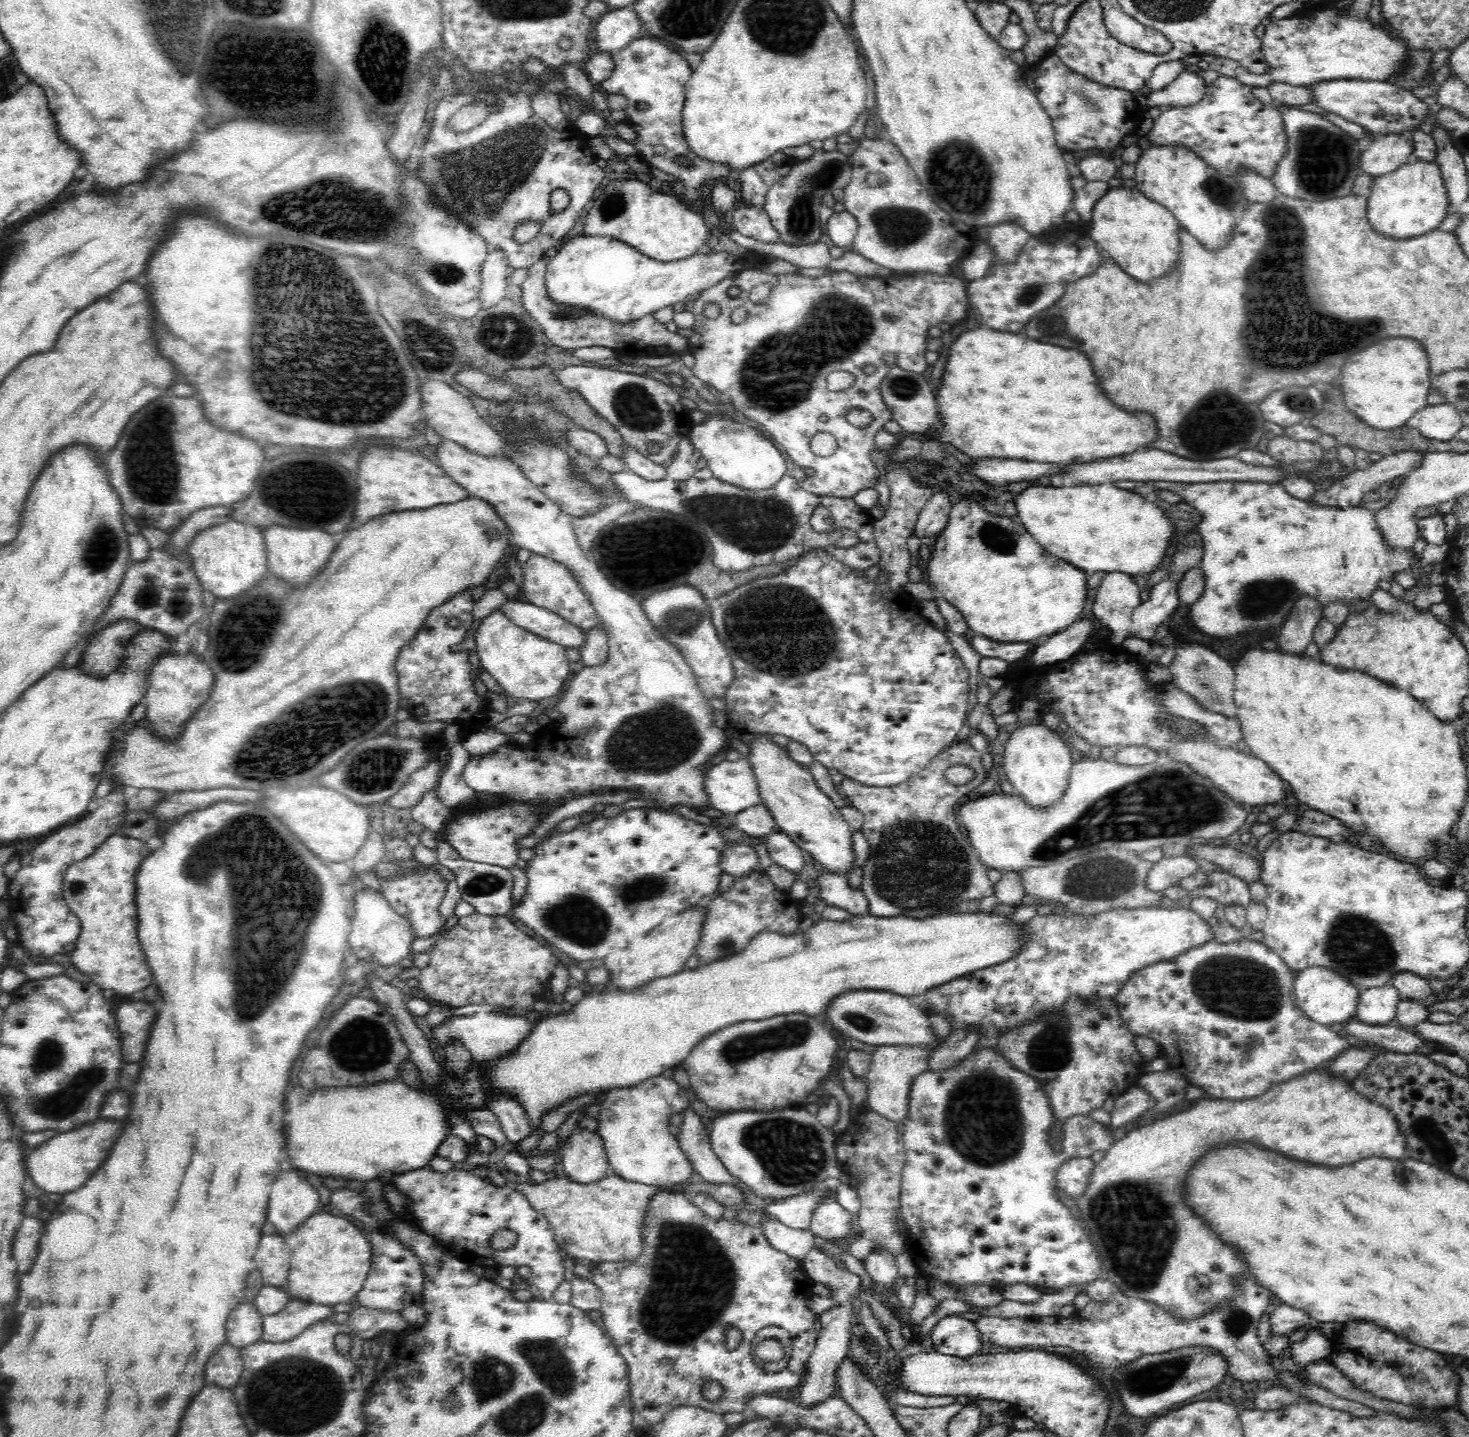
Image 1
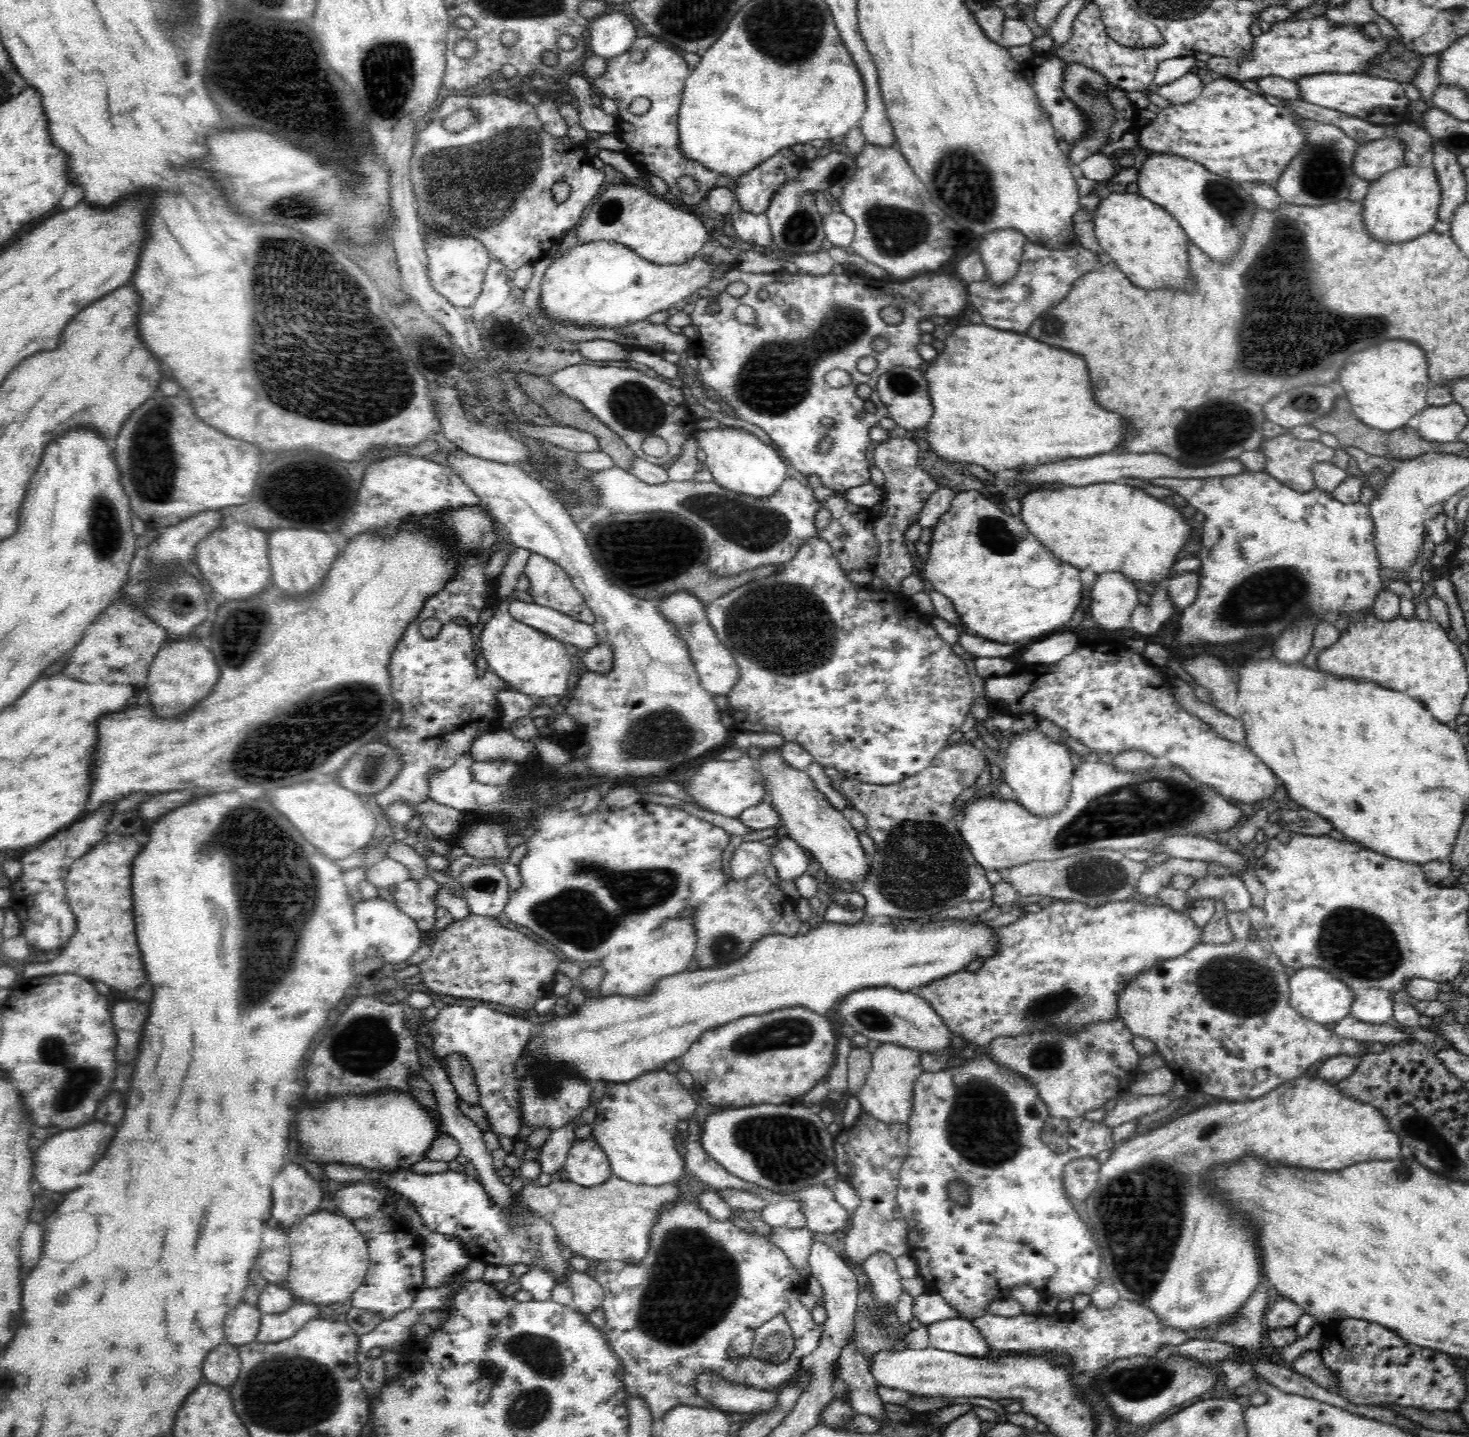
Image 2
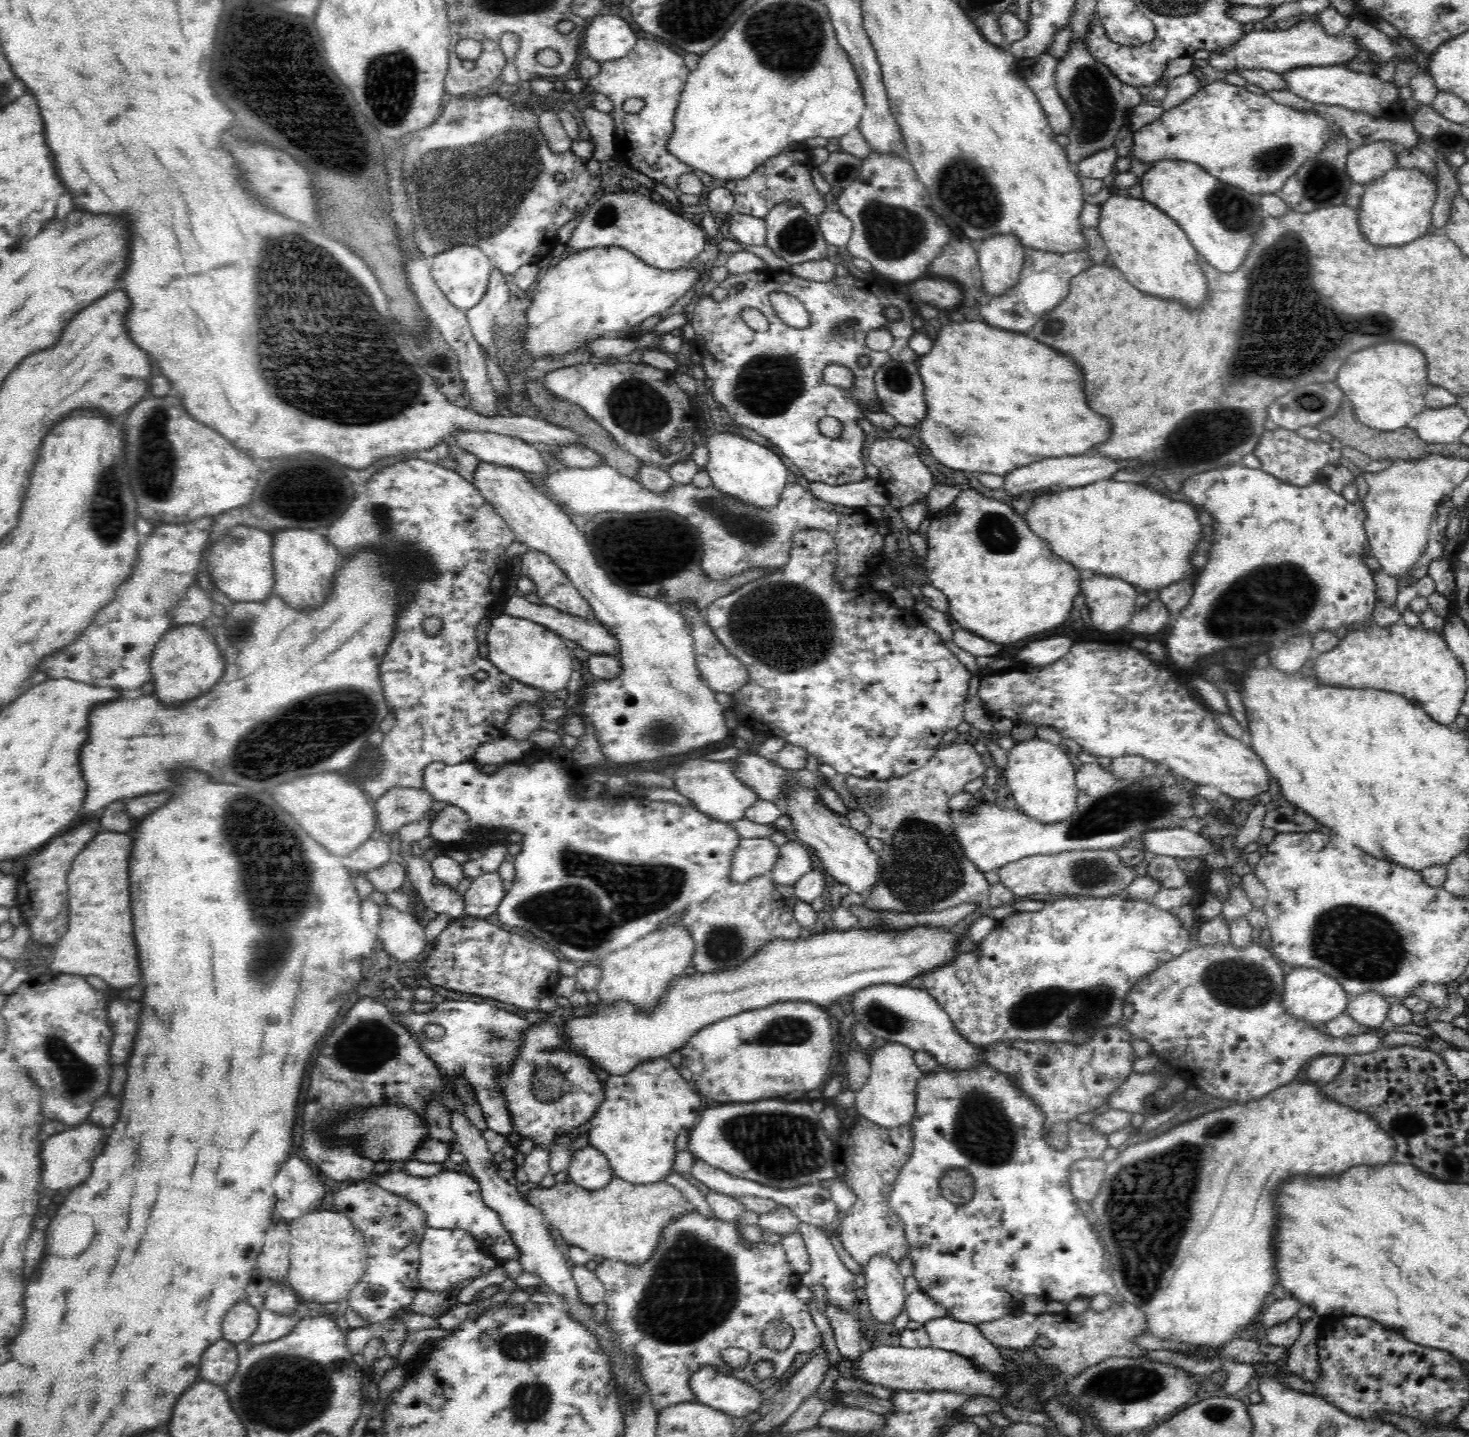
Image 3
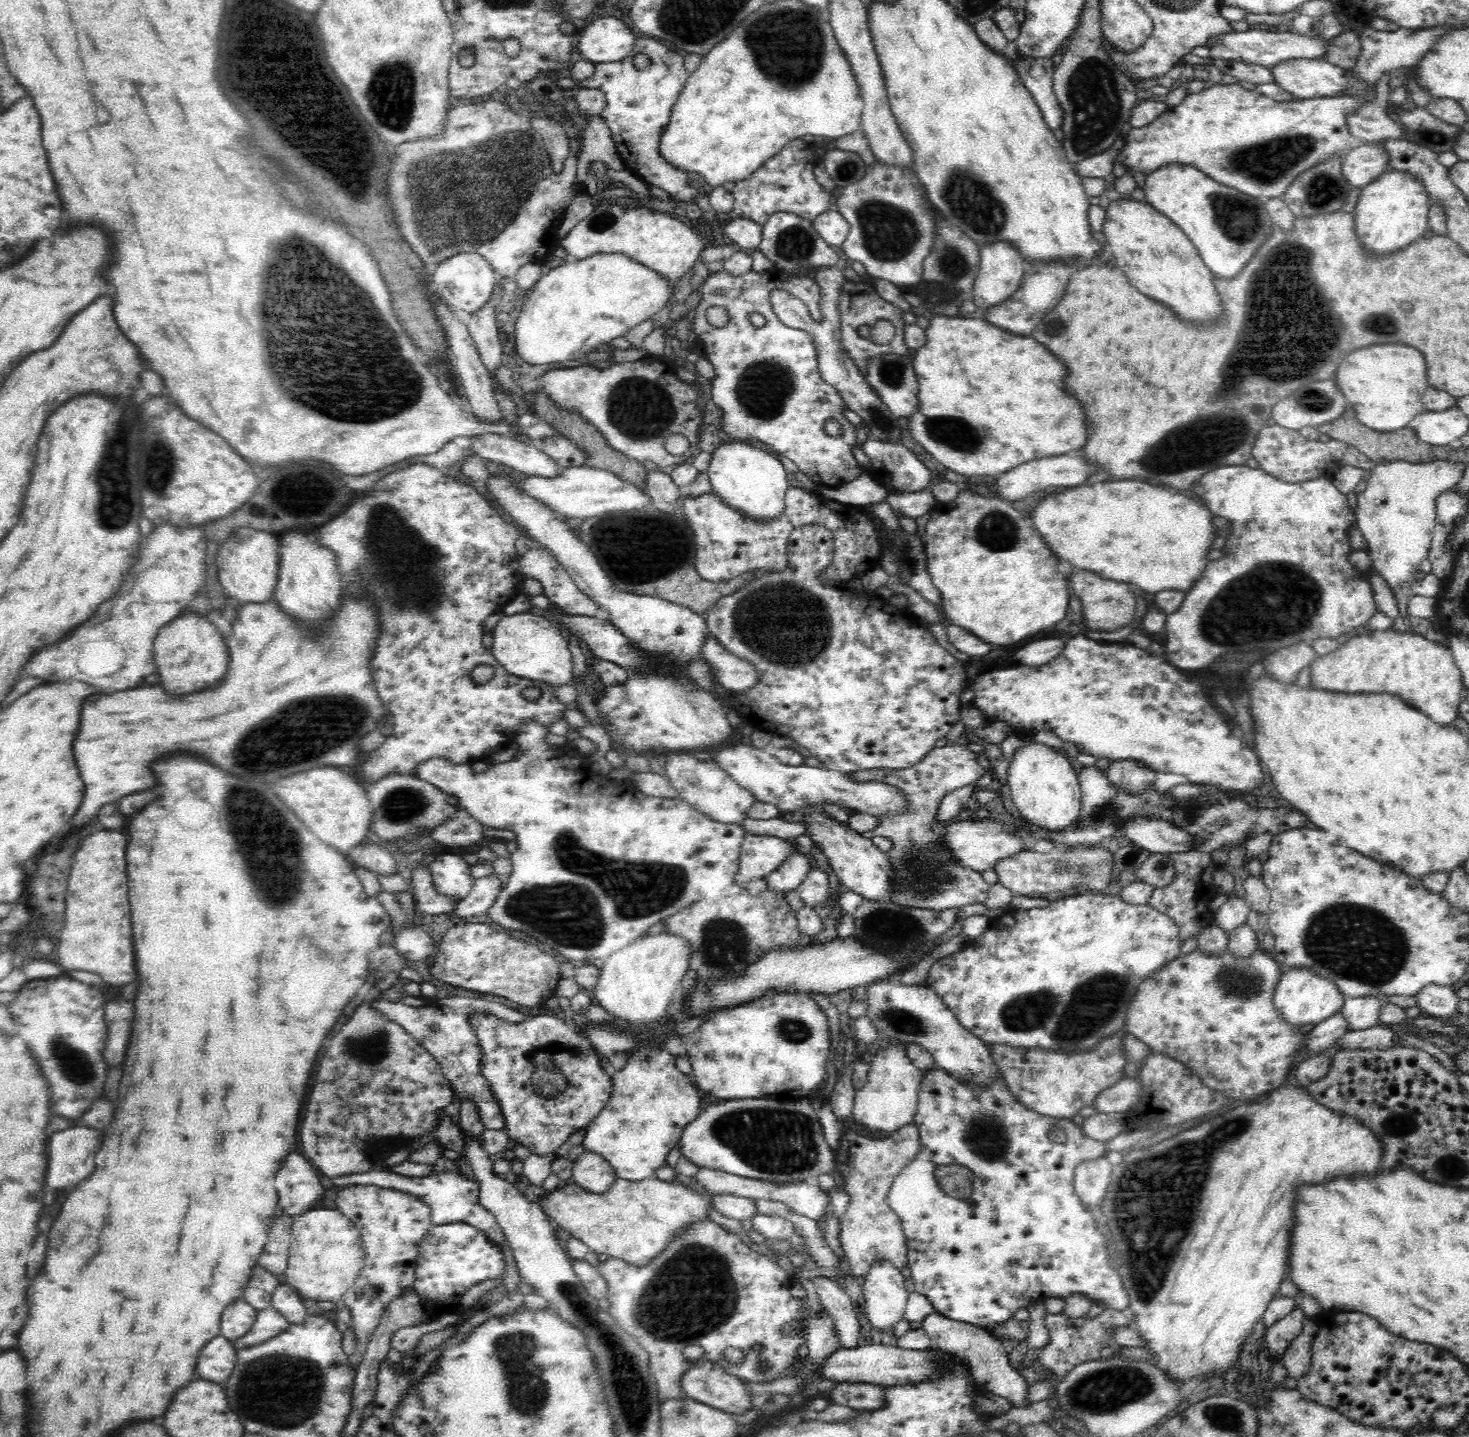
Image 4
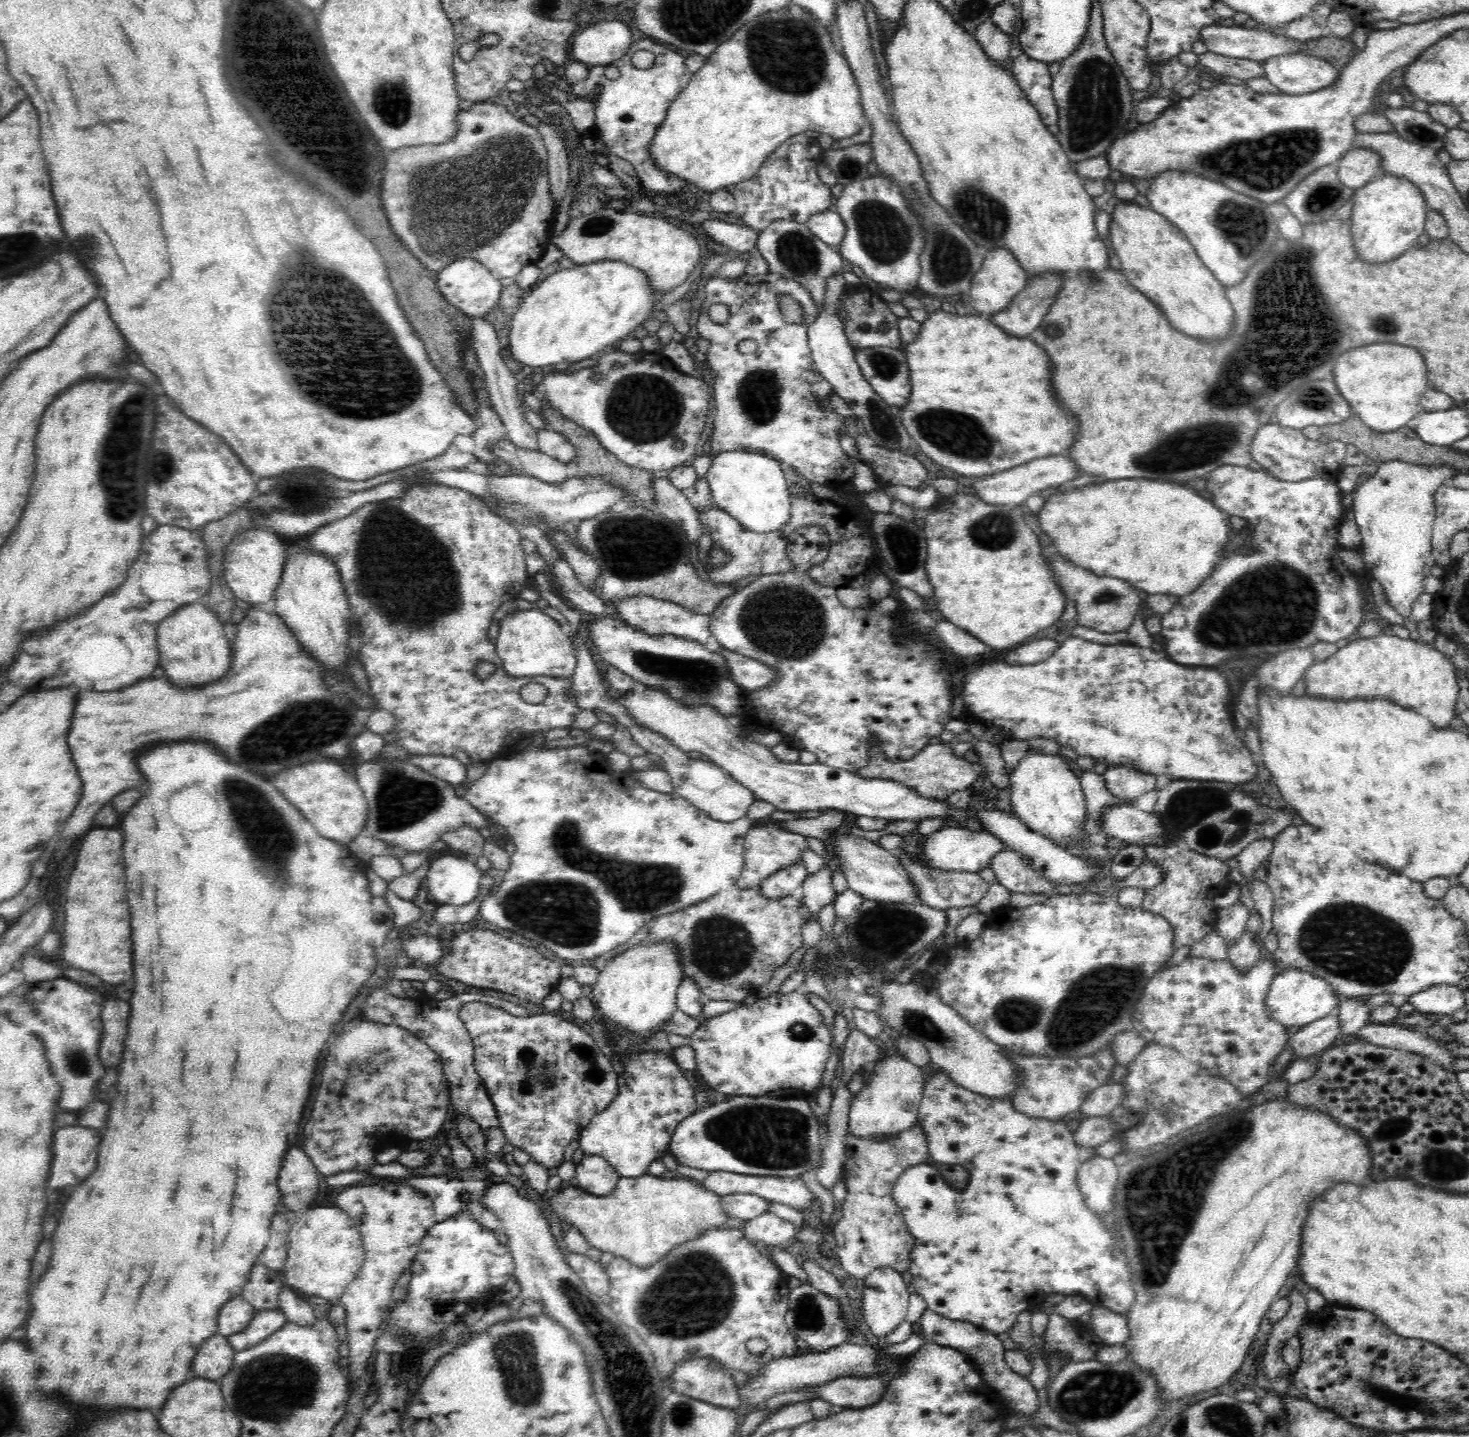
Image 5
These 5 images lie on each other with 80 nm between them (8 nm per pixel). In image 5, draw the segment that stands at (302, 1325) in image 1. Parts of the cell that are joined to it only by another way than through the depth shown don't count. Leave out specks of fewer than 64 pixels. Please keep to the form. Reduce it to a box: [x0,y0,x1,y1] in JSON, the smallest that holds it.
[227,1311,288,1351]

